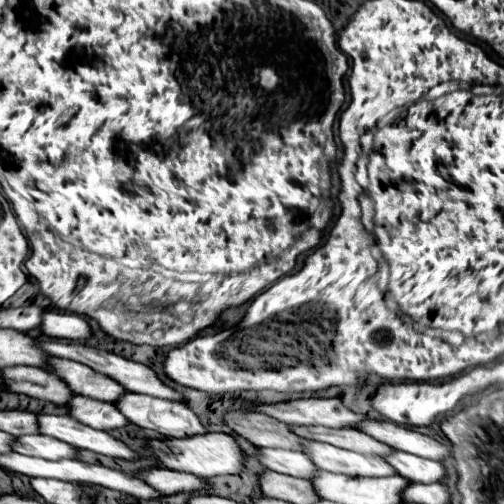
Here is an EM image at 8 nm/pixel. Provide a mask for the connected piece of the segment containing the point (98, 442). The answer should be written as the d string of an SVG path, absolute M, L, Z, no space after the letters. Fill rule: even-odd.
M38 414L38 432L44 436L62 440L66 444L72 444L76 448L86 448L98 454L124 458L124 460L136 458L136 454L124 442L112 438L108 432L84 426L70 416Z

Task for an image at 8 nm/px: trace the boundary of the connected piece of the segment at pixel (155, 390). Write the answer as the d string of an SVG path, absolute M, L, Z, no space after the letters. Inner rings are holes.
M40 340L38 342L40 350L44 350L46 354L50 356L58 356L58 358L68 358L68 360L74 360L74 362L80 362L80 364L86 364L90 366L92 370L100 372L100 374L106 374L108 378L112 378L114 382L120 382L120 386L124 386L128 392L140 392L140 394L148 394L148 396L158 396L158 398L172 398L172 400L182 400L182 396L178 392L174 392L172 388L168 388L166 384L162 384L158 380L158 376L144 364L138 364L138 362L132 362L132 360L126 360L122 356L116 356L112 352L106 352L106 350L100 350L100 348L92 348L88 344L82 344L82 342L56 342L56 340Z

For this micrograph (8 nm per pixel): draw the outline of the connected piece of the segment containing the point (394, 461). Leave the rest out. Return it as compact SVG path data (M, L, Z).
M390 452L388 456L384 456L384 460L396 470L398 476L402 476L410 482L430 484L430 482L442 480L446 474L440 462L420 458L414 454L406 454L406 452Z

